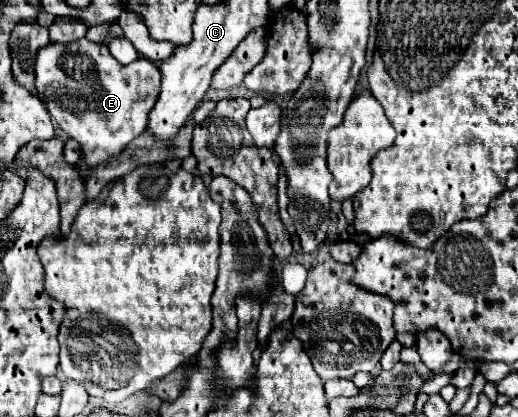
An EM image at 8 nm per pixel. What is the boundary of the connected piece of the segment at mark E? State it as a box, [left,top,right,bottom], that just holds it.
[37,38,161,180]

